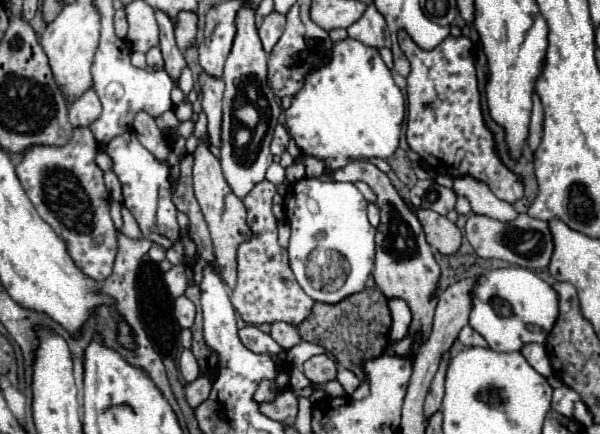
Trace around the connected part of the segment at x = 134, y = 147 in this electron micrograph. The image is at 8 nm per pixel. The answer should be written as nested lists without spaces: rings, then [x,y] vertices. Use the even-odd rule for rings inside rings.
[[[125,132],[113,138],[107,146],[103,146],[105,154],[113,162],[113,172],[117,174],[119,182],[123,184],[123,198],[129,212],[135,216],[143,238],[163,246],[165,250],[171,248],[179,239],[179,224],[177,210],[171,202],[171,184],[169,184],[169,166],[153,158],[149,150],[145,150],[135,132]]]

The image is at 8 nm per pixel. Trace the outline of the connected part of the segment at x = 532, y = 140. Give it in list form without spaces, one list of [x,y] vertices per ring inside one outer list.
[[[533,94],[533,114],[531,114],[531,130],[529,130],[529,148],[537,150],[543,134],[543,106],[537,94]]]

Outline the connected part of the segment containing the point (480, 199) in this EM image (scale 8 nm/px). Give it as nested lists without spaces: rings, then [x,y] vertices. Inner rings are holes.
[[[461,176],[453,180],[453,190],[459,196],[465,196],[471,202],[471,210],[475,214],[483,214],[501,222],[509,222],[513,218],[517,218],[515,208],[503,200],[499,200],[489,186],[485,186],[485,182],[477,182],[475,178],[469,176]]]

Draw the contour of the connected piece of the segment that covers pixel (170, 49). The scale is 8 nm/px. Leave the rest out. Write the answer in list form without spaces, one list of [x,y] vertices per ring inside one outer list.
[[[155,12],[155,18],[157,18],[157,24],[159,24],[159,30],[161,30],[161,52],[163,52],[163,60],[165,60],[165,72],[173,78],[173,82],[179,80],[181,76],[181,70],[187,66],[185,58],[183,58],[183,52],[179,50],[177,42],[175,42],[175,36],[173,36],[173,22],[167,14],[163,12]]]

